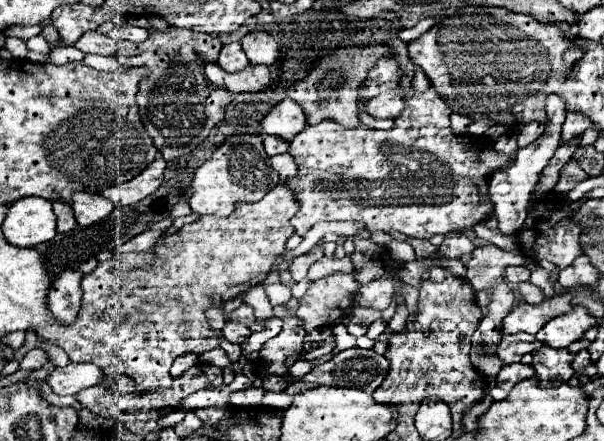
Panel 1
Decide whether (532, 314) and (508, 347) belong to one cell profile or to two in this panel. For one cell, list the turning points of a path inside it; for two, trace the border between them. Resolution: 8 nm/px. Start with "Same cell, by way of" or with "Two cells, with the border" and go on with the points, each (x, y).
Two cells, with the border (502, 335), (520, 332), (536, 335)

